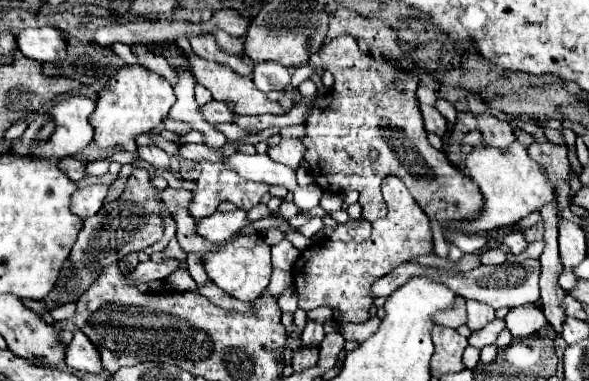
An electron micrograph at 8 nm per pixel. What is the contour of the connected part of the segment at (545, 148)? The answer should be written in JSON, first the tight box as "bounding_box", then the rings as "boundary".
{"bounding_box":[528,141,570,189],"boundary":[[[550,141],[532,143],[528,147],[528,155],[532,155],[532,159],[536,159],[536,163],[544,169],[544,175],[554,185],[554,189],[558,189],[558,183],[568,181],[570,161],[568,161],[568,149],[566,147],[554,145]]]}

